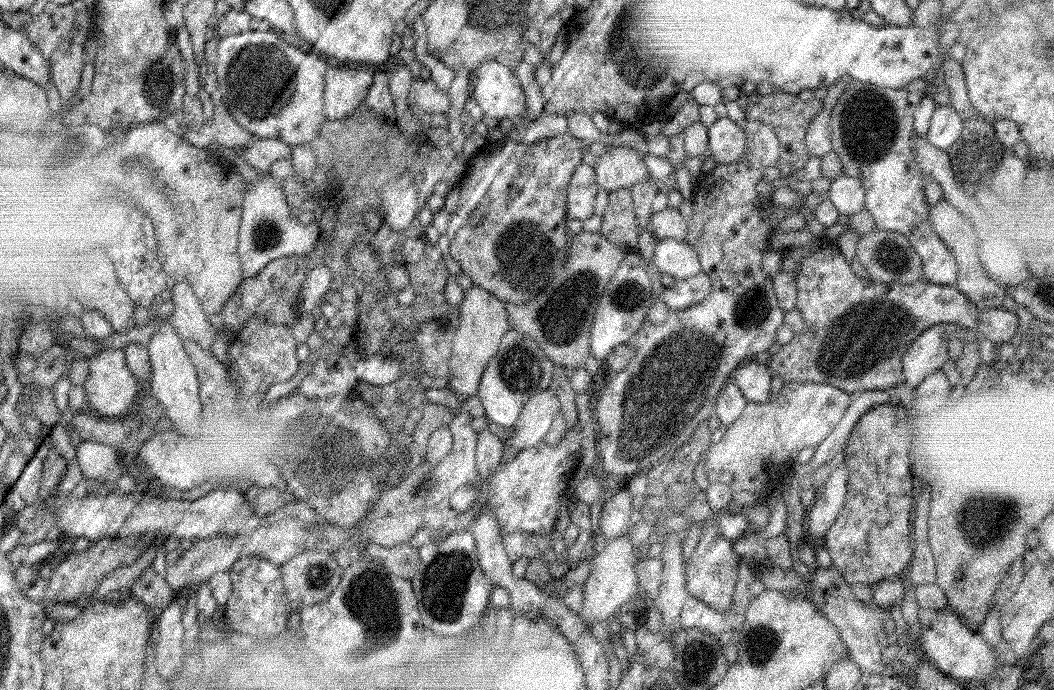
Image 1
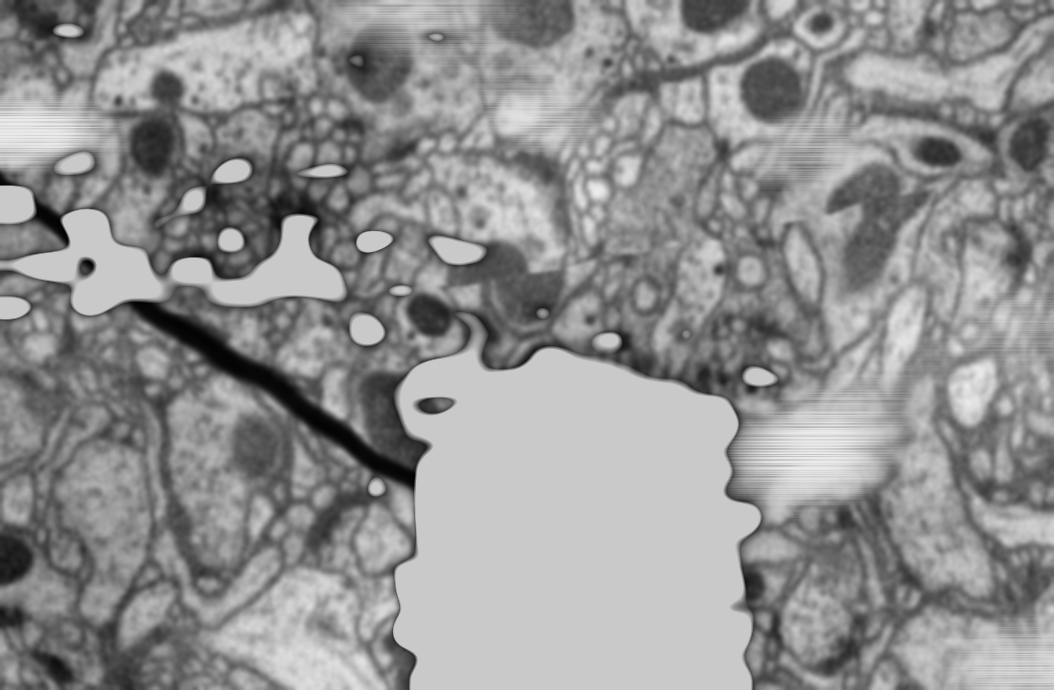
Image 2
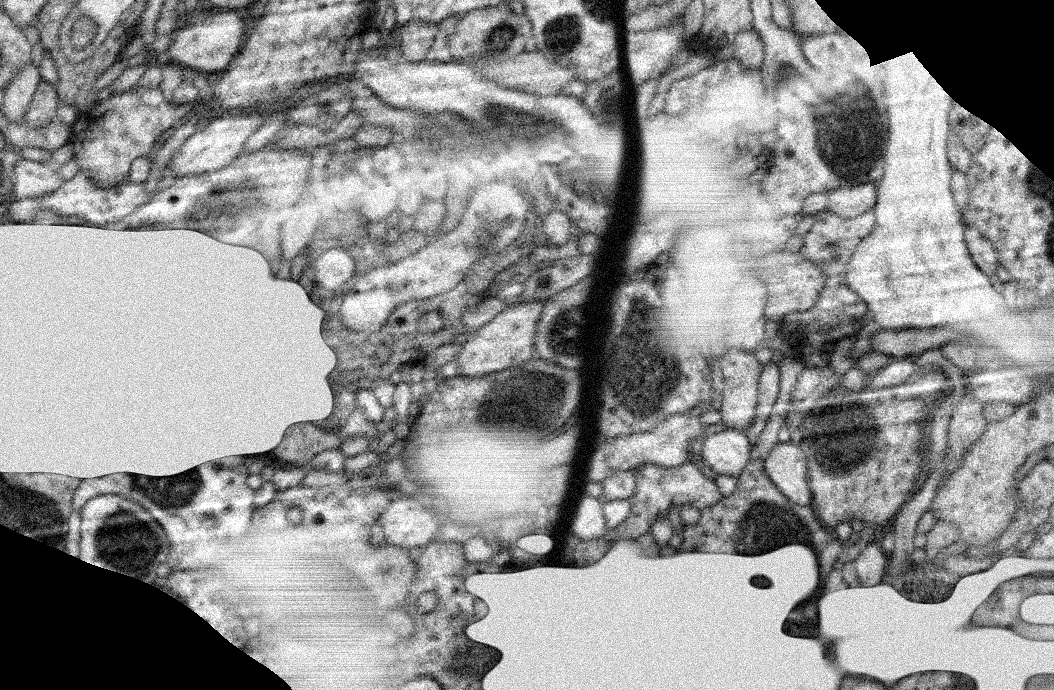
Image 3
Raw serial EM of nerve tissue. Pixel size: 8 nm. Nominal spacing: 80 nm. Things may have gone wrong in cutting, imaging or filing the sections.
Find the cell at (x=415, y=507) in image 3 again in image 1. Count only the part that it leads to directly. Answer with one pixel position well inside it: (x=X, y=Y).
(x=495, y=90)

